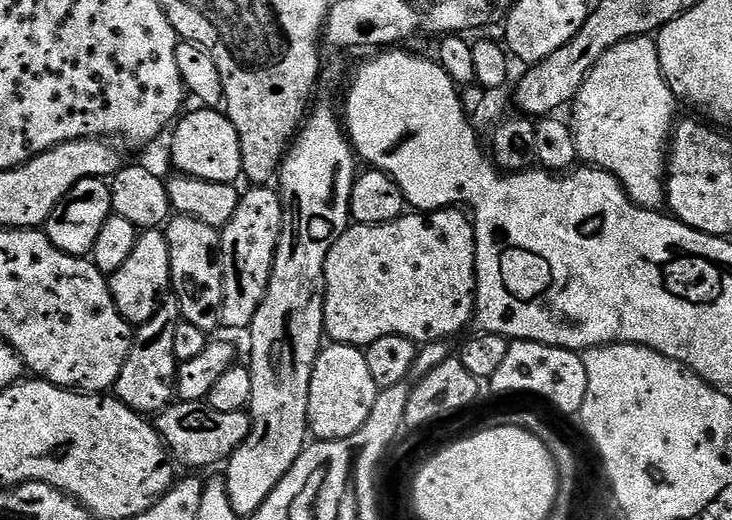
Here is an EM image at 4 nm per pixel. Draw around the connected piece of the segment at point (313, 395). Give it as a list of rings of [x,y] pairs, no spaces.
[[[329,343],[321,347],[320,356],[310,378],[308,427],[317,441],[350,438],[370,418],[378,389],[359,347]]]

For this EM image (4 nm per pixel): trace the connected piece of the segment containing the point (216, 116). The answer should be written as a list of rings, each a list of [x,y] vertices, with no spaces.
[[[197,107],[197,112],[185,111],[175,121],[176,133],[172,136],[172,164],[177,173],[231,184],[242,176],[242,150],[238,130],[223,111],[215,108]]]

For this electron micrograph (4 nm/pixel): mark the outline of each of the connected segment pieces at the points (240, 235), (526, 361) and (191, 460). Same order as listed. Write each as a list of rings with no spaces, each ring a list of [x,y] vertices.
[[[252,186],[241,195],[234,218],[224,225],[220,238],[220,256],[224,265],[224,301],[220,307],[220,324],[228,328],[251,329],[254,314],[268,293],[276,247],[284,229],[284,203],[272,186]]]
[[[513,340],[509,343],[501,368],[492,376],[490,387],[496,392],[529,392],[532,396],[541,396],[558,411],[575,417],[582,402],[586,402],[587,381],[583,355],[533,340]]]
[[[180,400],[169,404],[163,412],[155,417],[154,427],[164,439],[164,445],[168,447],[169,453],[177,461],[180,459],[188,467],[188,470],[200,470],[196,468],[212,468],[215,464],[223,465],[232,457],[234,450],[238,450],[238,446],[242,446],[242,442],[246,442],[252,429],[252,417],[247,411],[223,412],[222,410],[214,410],[203,400]]]

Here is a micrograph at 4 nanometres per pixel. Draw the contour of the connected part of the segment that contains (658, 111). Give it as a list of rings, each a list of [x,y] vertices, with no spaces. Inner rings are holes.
[[[635,36],[632,40],[618,42],[594,66],[592,73],[582,82],[580,93],[571,105],[570,123],[576,139],[576,155],[585,165],[601,168],[616,176],[632,203],[639,208],[660,210],[666,204],[666,173],[670,133],[674,128],[677,96],[672,93],[660,69],[660,59],[655,39]]]

